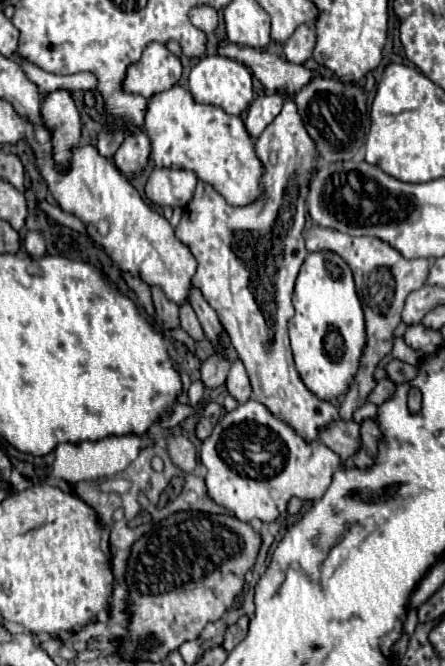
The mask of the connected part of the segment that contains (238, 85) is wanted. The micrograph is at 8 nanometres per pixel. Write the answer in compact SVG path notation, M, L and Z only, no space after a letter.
M212 55L212 57L200 59L194 65L194 69L190 71L190 79L188 81L190 81L190 91L192 91L192 95L194 95L196 101L210 103L210 105L218 105L218 107L222 107L230 115L244 113L248 109L250 101L254 99L250 71L242 63L232 61L228 57Z

